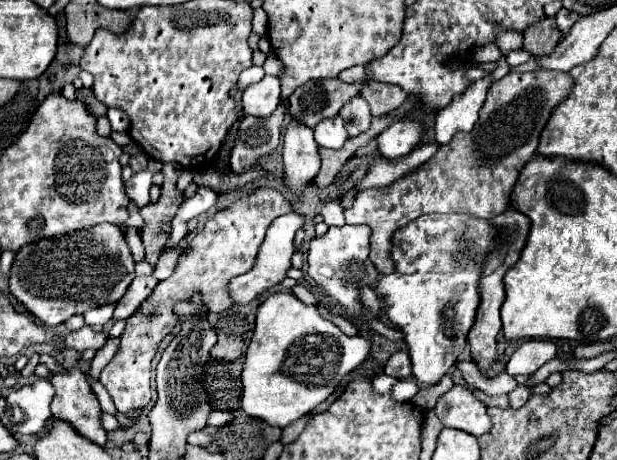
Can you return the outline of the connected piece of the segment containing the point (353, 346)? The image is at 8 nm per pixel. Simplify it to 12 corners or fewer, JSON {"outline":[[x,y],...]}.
{"outline":[[315,306],[257,308],[241,408],[285,428],[371,354]]}

